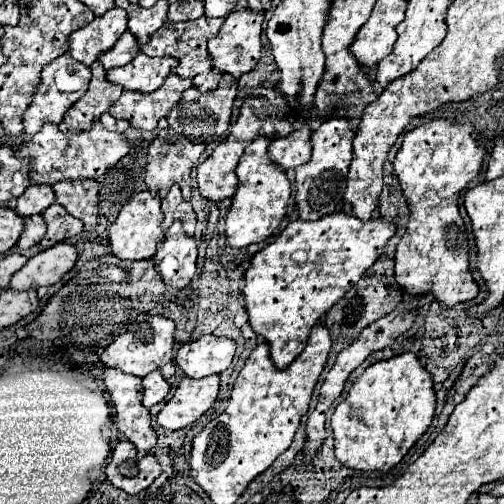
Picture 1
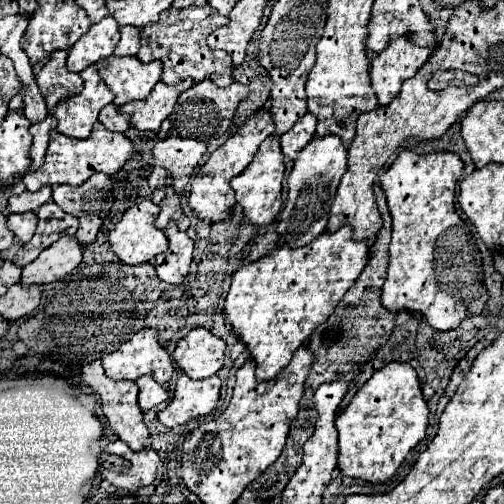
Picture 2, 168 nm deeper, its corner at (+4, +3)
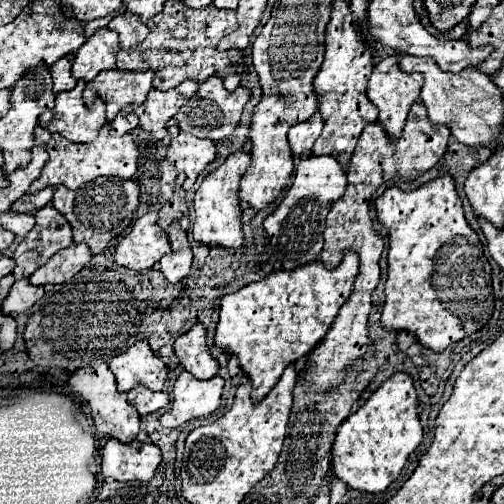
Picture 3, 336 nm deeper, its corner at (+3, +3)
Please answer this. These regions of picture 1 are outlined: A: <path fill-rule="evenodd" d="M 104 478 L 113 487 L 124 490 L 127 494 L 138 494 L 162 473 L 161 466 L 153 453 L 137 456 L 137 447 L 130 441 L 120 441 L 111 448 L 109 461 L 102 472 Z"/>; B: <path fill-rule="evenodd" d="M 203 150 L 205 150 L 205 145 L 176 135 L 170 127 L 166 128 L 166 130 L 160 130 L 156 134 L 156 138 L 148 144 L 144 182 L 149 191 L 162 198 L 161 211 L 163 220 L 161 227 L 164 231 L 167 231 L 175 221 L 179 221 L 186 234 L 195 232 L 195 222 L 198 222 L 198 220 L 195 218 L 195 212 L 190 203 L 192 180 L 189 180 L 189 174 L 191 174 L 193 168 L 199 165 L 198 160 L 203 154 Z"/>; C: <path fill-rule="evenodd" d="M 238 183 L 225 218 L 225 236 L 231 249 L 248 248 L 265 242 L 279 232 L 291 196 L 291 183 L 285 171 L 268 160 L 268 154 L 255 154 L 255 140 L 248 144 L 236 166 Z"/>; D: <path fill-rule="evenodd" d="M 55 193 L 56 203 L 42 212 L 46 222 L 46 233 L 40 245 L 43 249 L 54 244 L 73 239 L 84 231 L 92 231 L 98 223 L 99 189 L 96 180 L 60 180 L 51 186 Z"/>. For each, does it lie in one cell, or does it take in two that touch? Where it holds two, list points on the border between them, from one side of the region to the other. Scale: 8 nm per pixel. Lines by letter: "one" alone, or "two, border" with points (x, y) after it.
A: one
B: two, border (163, 198), (168, 190), (176, 184), (181, 190), (181, 195), (189, 201)
C: one
D: two, border (56, 203), (78, 218), (82, 222), (84, 230)

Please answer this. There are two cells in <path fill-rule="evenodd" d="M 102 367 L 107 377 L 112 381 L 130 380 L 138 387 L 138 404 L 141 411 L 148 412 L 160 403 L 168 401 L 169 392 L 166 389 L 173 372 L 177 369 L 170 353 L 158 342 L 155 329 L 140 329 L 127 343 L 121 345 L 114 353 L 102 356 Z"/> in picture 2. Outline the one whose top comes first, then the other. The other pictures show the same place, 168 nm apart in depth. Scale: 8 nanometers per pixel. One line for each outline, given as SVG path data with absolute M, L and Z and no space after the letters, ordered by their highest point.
M150 328L140 329L117 351L107 353L102 356L101 360L104 372L112 381L130 380L135 382L143 375L150 375L159 385L167 387L170 379L172 379L173 372L177 369L171 354L167 353L162 344L158 342L157 332Z
M143 375L135 382L138 387L138 404L141 411L148 412L160 403L168 401L169 392L166 387L159 385L150 375Z

